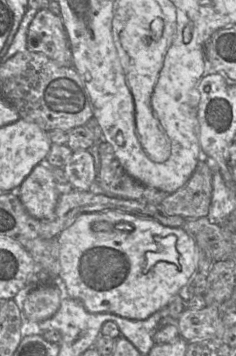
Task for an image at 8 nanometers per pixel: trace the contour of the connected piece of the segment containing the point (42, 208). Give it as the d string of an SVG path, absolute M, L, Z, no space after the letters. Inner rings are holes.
M47 162L33 168L18 188L17 195L32 217L45 220L54 216L60 188Z

